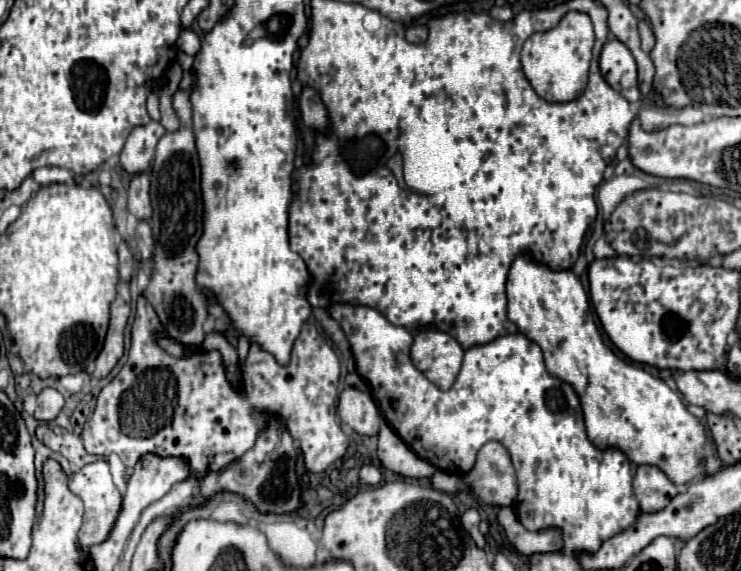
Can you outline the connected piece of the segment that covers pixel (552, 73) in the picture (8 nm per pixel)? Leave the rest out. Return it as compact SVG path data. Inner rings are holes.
M567 12L563 20L547 32L533 34L521 52L521 64L533 90L549 102L569 102L577 98L587 86L587 72L593 50L593 26L581 12Z

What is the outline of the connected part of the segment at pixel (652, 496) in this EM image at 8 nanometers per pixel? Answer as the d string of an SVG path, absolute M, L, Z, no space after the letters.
M639 466L633 492L641 512L659 512L677 496L677 486L657 466Z

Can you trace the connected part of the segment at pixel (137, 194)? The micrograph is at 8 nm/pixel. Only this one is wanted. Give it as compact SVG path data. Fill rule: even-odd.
M145 172L135 174L129 184L129 212L135 218L151 218L151 200L149 200L149 176Z

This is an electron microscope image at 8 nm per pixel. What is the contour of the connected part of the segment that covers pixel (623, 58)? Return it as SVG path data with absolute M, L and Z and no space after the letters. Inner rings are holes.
M611 38L599 56L599 68L605 78L605 82L619 92L625 100L637 102L639 100L639 86L637 86L637 66L629 52L629 48L619 42L617 38Z

